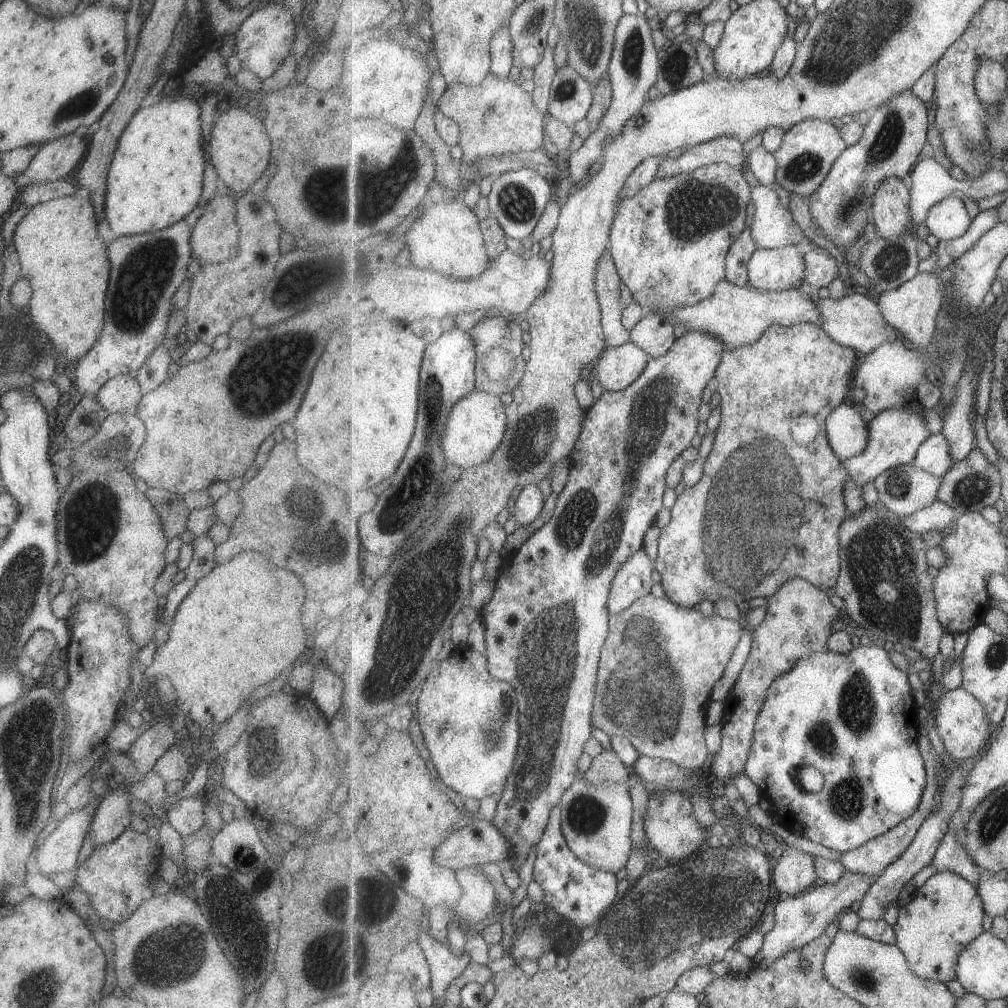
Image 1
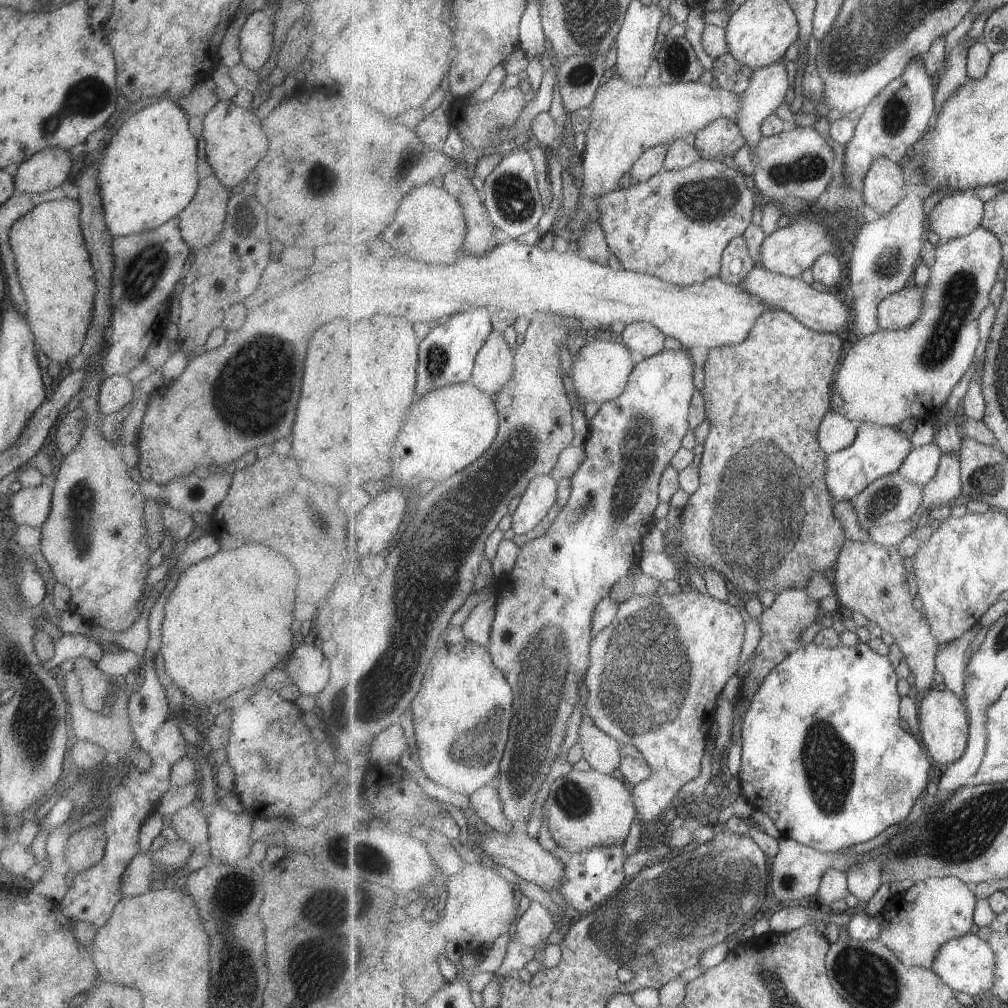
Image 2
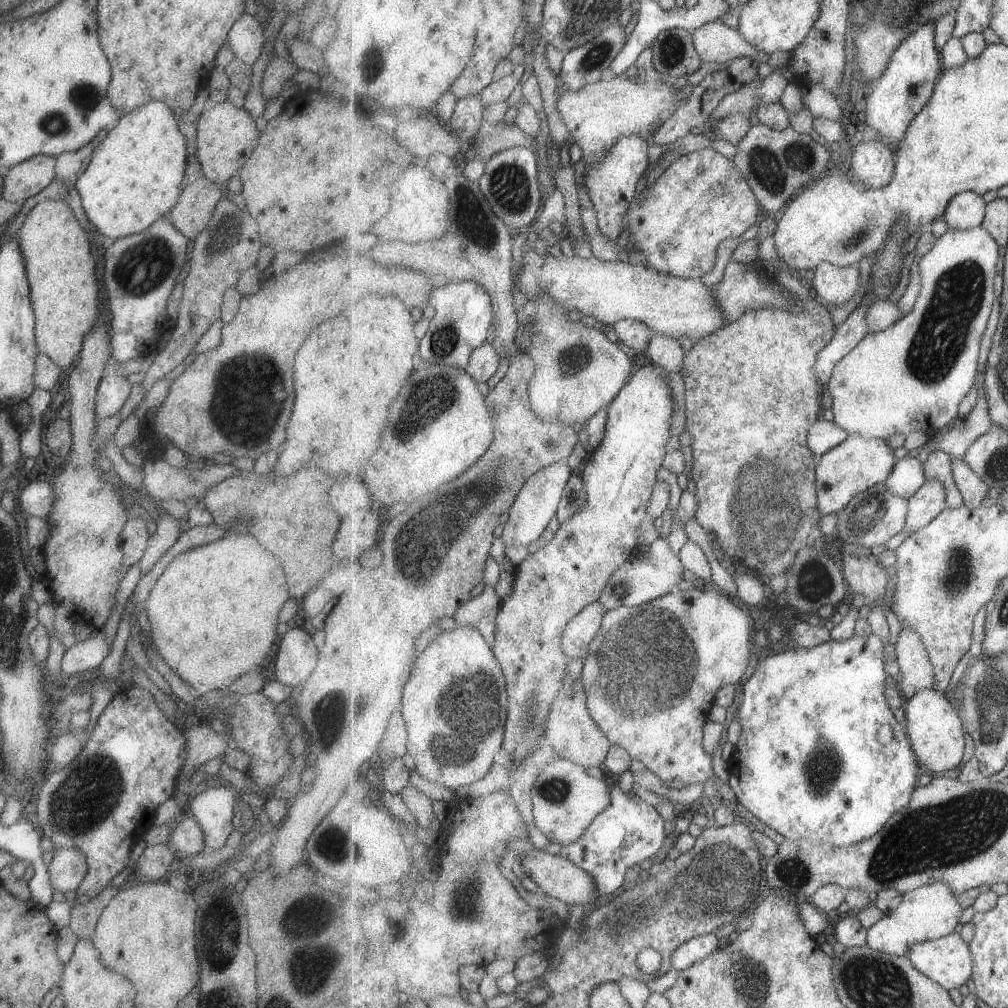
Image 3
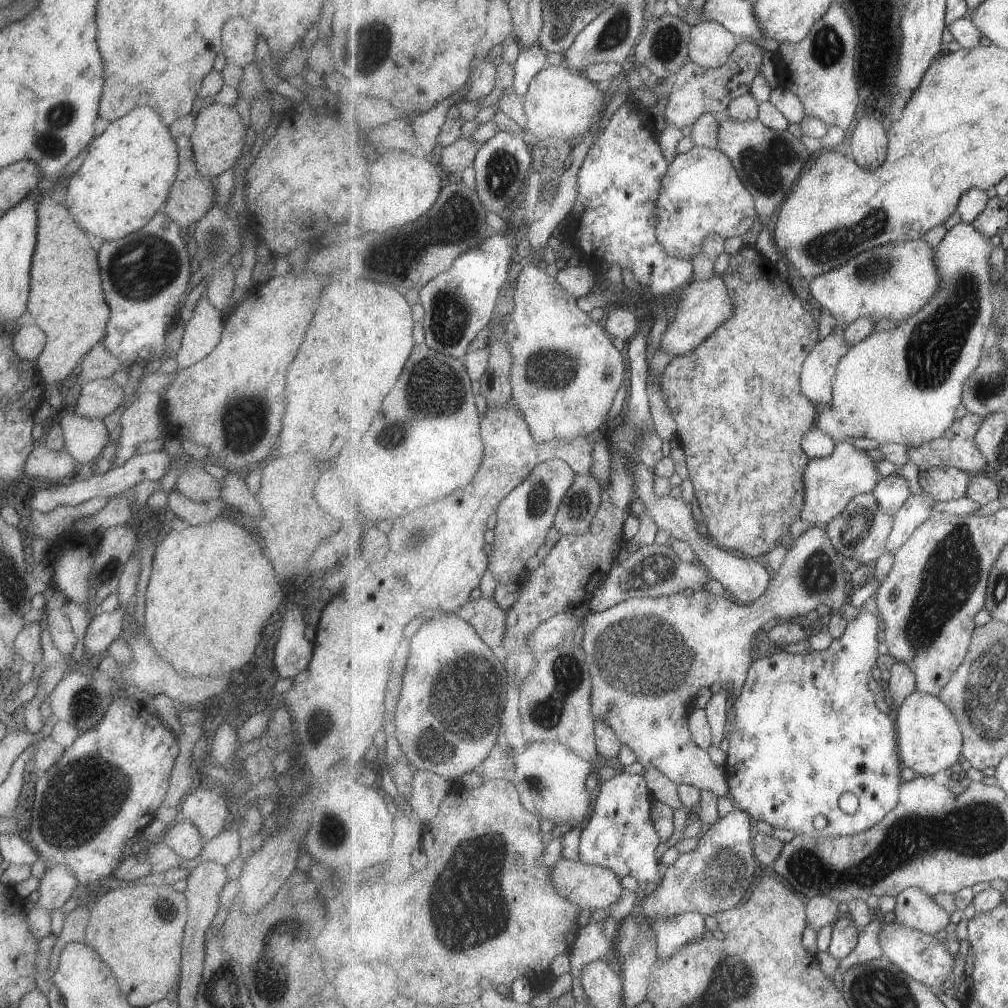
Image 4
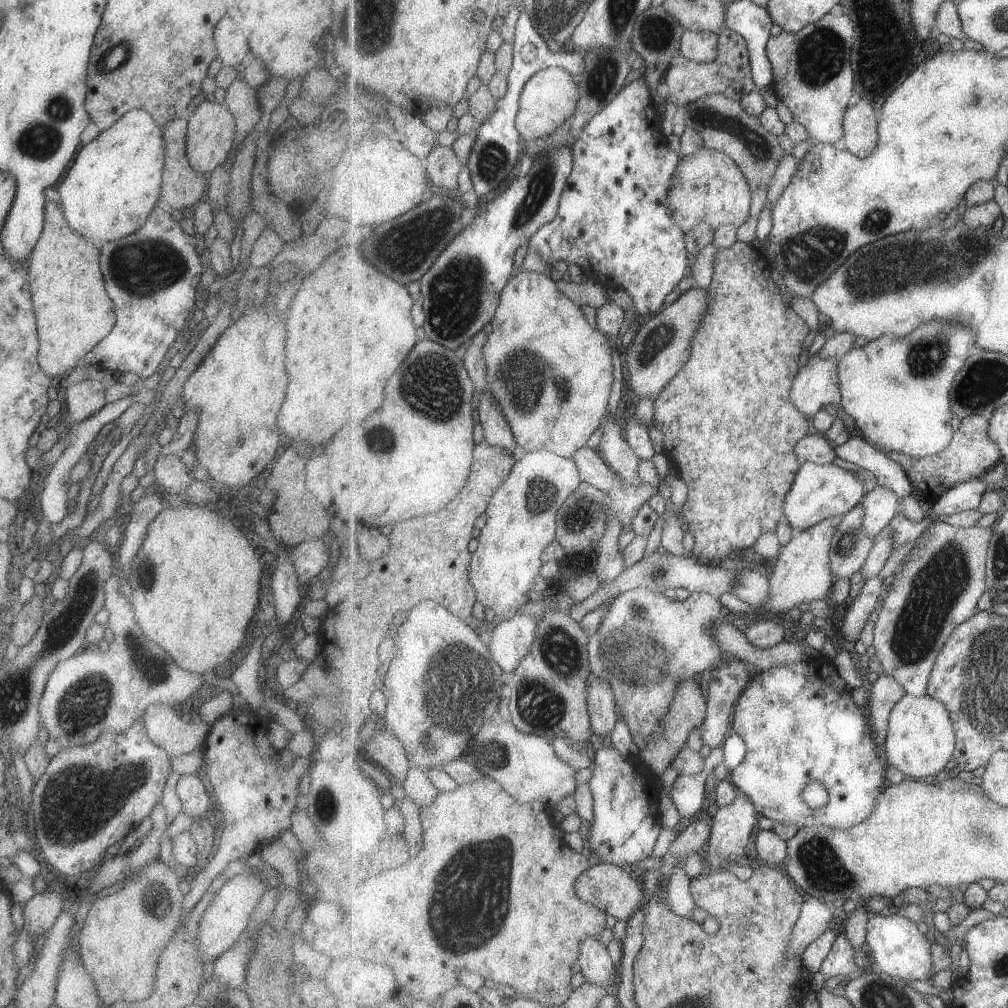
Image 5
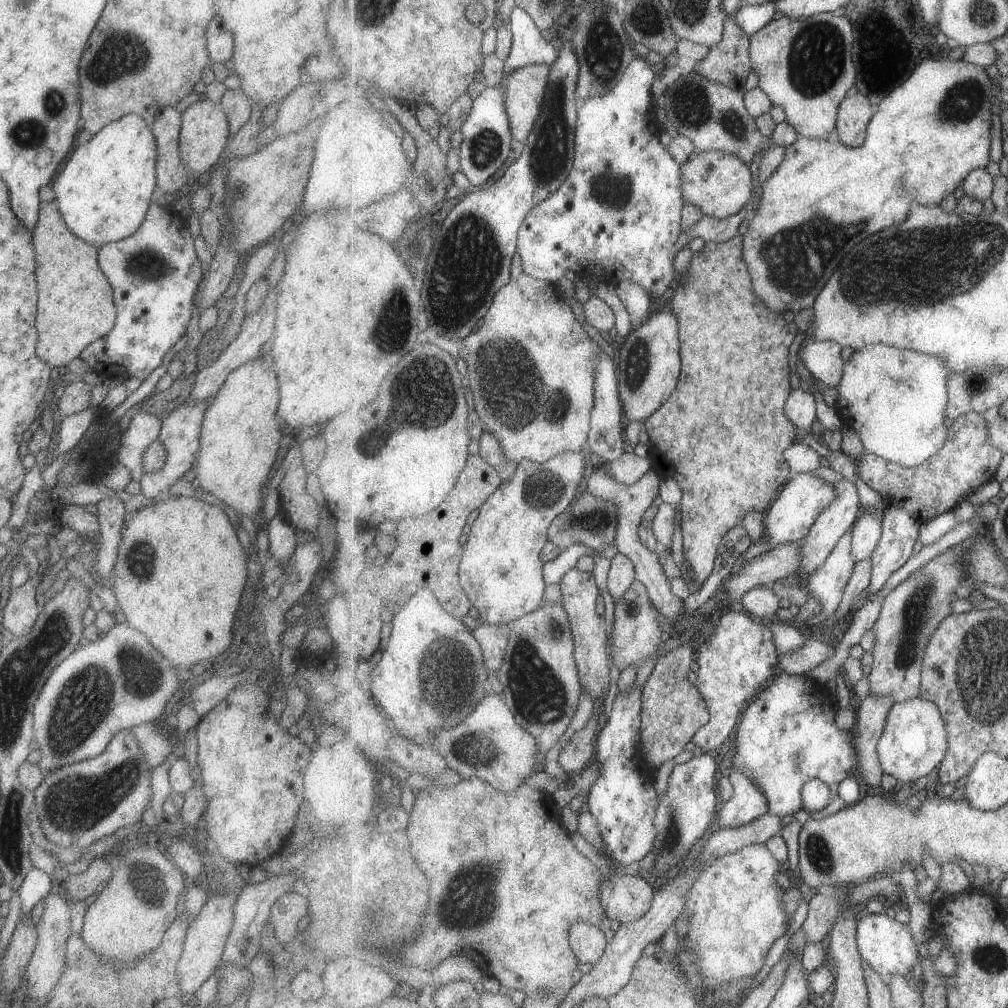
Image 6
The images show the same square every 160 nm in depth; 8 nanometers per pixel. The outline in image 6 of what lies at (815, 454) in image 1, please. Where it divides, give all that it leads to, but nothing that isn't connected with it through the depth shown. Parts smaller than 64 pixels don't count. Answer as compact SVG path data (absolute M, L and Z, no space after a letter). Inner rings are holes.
M744 235L734 236L731 240L724 243L709 241L703 249L693 254L689 262L688 280L684 286L677 287L671 304L668 307L678 316L680 326L681 358L683 364L683 374L677 384L677 390L673 396L665 401L649 418L645 420L646 430L649 434L650 459L652 460L652 469L660 476L661 480L673 477L682 486L684 497L679 508L679 520L681 521L680 530L683 536L683 554L690 562L692 570L695 572L693 583L689 587L690 594L698 591L706 580L710 578L714 571L719 545L723 537L735 527L741 527L745 516L753 510L761 513L767 512L770 506L777 500L779 492L793 476L792 468L789 466L784 452L795 442L797 436L797 427L794 422L785 416L785 402L791 396L791 358L794 359L794 347L797 344L793 341L801 333L797 329L795 322L787 322L783 318L783 312L775 311L768 307L754 291L752 276L744 257Z

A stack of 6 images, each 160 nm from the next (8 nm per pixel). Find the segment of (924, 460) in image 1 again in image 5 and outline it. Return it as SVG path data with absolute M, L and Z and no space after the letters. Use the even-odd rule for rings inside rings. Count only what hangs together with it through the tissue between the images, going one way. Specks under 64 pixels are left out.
M877 484L866 494L863 503L865 516L862 527L868 535L876 537L899 512L901 500L893 490Z

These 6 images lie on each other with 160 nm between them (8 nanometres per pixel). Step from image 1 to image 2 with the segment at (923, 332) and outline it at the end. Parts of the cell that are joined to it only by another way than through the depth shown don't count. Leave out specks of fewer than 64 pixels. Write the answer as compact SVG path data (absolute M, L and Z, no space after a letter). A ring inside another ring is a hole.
M912 283L894 292L879 305L881 329L907 330L919 320L924 309L924 287Z

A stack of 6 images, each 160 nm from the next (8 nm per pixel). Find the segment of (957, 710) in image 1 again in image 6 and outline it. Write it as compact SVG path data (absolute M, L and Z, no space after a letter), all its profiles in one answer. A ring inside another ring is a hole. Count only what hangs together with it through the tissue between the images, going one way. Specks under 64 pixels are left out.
M920 696L895 703L890 710L882 739L878 744L880 763L885 774L893 776L898 784L915 782L939 768L949 750L948 730L938 704Z

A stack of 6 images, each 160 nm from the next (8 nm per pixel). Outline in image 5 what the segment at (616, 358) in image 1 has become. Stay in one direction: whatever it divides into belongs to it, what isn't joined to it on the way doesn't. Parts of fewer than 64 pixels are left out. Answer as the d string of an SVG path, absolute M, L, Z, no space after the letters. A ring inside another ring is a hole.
M529 271L515 274L515 276L511 277L507 286L503 289L499 308L490 324L490 328L489 340L484 348L488 366L487 388L489 388L489 391L492 392L498 403L503 407L507 420L512 426L514 437L519 444L520 451L531 452L545 449L562 457L573 458L575 452L586 446L585 444L589 442L593 432L602 425L606 415L609 398L611 398L611 390L613 390L613 380L615 380L613 378L613 351L617 348L616 341L604 332L601 332L597 326L593 328L589 324L587 316L583 314L581 305L572 301L566 294L563 294L557 282L551 280L551 276Z

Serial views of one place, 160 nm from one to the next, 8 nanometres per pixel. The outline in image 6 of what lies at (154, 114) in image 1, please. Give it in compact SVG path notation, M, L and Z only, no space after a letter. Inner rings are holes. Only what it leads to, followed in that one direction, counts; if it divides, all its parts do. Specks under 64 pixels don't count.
M128 114L122 117L119 117L116 121L111 121L107 126L99 129L99 132L96 132L92 135L91 140L81 145L77 145L73 152L69 154L67 162L63 164L63 168L59 170L57 178L53 180L51 184L54 192L54 203L56 204L57 210L62 216L63 222L67 225L67 228L75 235L78 236L81 240L88 242L90 245L98 248L103 246L105 242L115 242L121 239L124 239L125 236L129 236L132 232L135 232L135 229L143 222L146 210L150 205L151 194L153 194L153 188L156 185L156 140L152 135L152 130L148 124L140 118L140 116L134 114Z

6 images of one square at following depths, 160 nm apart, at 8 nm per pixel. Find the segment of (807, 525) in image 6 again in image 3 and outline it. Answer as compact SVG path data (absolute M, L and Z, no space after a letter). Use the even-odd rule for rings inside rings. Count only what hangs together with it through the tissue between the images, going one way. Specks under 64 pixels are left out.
M850 434L847 440L819 456L816 468L818 485L818 509L822 516L838 513L846 508L855 495L865 492L876 484L885 483L897 464L895 449L887 444L887 440L868 439L860 434Z

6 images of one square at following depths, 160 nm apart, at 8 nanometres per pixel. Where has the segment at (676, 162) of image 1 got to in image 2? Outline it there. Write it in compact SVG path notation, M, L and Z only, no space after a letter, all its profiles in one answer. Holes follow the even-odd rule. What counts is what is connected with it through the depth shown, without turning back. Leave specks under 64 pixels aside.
M721 117L698 132L695 147L701 158L721 161L737 154L745 146L746 138L734 120Z

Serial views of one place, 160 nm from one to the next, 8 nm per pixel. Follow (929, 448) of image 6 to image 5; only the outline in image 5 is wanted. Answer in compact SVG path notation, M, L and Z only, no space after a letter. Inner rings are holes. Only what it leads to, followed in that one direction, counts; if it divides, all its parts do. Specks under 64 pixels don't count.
M935 320L922 324L910 335L883 335L877 340L867 341L863 346L851 348L837 362L843 411L851 420L857 420L856 426L863 432L863 438L885 453L897 451L923 458L941 452L949 446L956 433L953 424L949 423L955 416L950 388L967 359L979 350L975 342L975 332L961 323Z

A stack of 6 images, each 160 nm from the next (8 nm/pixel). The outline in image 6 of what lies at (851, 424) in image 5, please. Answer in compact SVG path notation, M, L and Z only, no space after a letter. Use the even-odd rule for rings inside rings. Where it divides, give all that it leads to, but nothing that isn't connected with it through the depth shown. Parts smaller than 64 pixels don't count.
M806 385L799 386L787 400L787 416L794 425L801 430L811 428L811 424L818 418L816 393Z

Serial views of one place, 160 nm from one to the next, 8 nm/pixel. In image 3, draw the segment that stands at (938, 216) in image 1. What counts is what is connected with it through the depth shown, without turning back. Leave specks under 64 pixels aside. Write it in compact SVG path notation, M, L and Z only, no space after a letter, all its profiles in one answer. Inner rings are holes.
M963 191L950 200L943 220L951 229L967 230L981 227L985 217L985 198L977 192Z

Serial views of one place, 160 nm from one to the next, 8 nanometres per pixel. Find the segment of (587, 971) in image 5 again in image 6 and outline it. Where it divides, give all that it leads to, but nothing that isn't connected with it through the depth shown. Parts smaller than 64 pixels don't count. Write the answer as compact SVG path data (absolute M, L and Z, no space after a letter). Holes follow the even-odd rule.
M577 921L569 930L569 942L579 962L595 966L604 955L607 938L605 927Z

